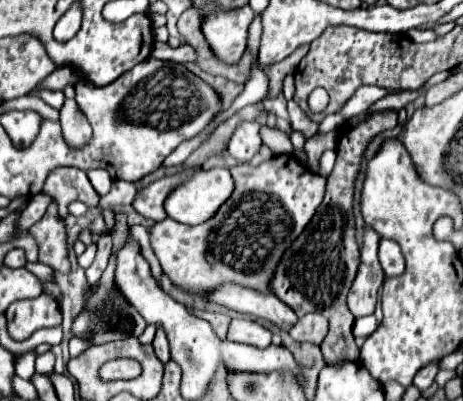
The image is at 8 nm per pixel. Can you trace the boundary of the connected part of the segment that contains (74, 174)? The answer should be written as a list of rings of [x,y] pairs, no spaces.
[[[69,166],[55,168],[49,174],[49,178],[45,180],[43,192],[53,196],[53,200],[57,202],[59,214],[63,218],[69,216],[67,208],[75,200],[85,202],[89,208],[97,206],[97,202],[99,202],[99,194],[93,192],[93,186],[91,186],[87,174],[79,168],[69,168]]]

